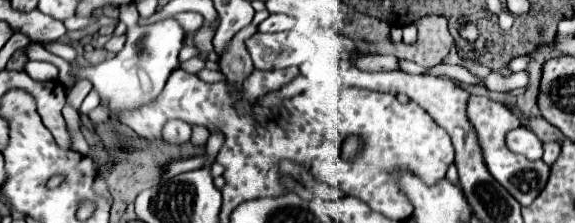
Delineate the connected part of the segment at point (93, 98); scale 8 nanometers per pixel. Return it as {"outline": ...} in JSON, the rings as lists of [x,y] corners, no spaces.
{"outline":[[[93,89],[87,97],[85,97],[85,101],[83,101],[83,105],[81,105],[81,113],[85,113],[85,115],[89,115],[89,111],[93,111],[97,105],[99,105],[99,101],[101,101],[101,97],[99,97],[99,93]]]}

